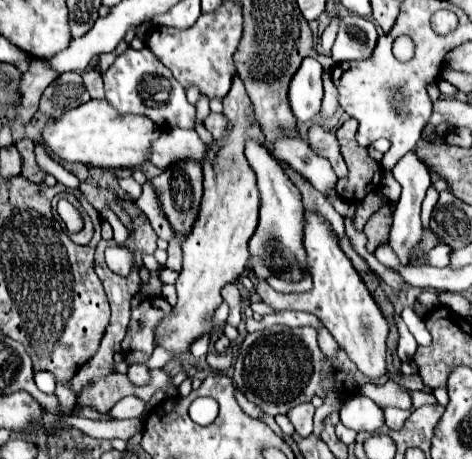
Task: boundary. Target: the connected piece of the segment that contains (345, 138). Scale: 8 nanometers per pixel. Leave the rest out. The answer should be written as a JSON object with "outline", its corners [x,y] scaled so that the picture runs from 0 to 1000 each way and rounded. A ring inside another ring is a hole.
{"outline":[[[739,257],[735,266],[727,266],[727,275],[710,288],[718,318],[722,318],[722,336],[735,353],[735,366],[739,366],[739,383],[722,388],[714,397],[714,418],[727,436],[761,440],[782,418],[803,414],[807,357],[794,353],[778,336],[778,322],[756,314],[752,288],[756,288],[756,261],[752,257]]]}

